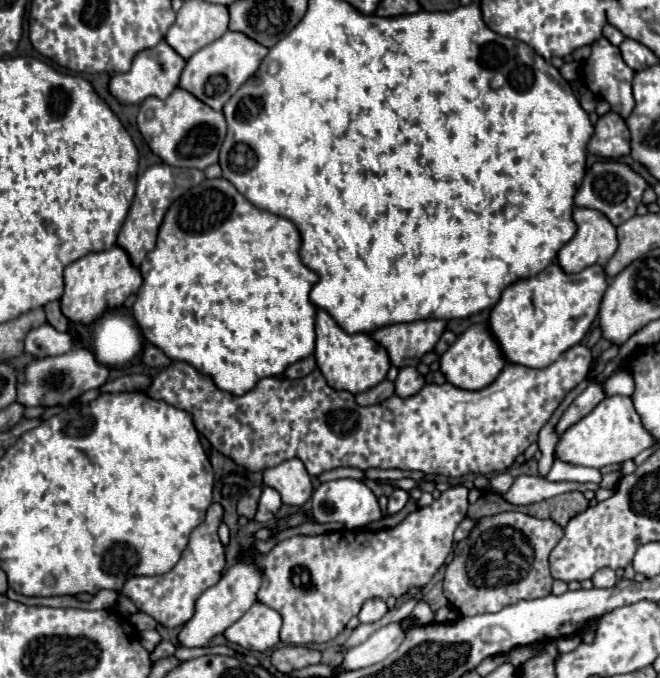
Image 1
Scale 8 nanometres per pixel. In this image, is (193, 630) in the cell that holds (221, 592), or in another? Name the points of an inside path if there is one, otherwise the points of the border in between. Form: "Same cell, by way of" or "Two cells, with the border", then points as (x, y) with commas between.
Same cell, by way of (219, 617)

